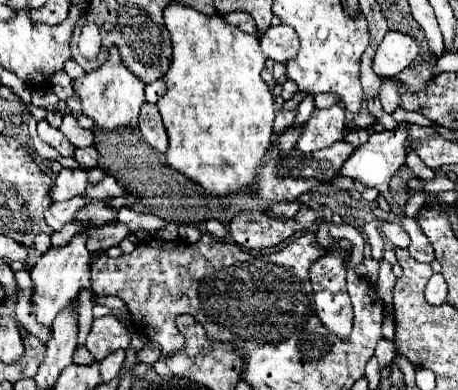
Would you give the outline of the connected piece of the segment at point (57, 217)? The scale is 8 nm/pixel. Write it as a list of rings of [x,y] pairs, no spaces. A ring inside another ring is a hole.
[[[73,197],[69,201],[63,203],[53,203],[47,211],[45,211],[45,223],[51,227],[51,231],[61,231],[65,223],[69,223],[73,219],[73,215],[87,203],[85,197]]]

